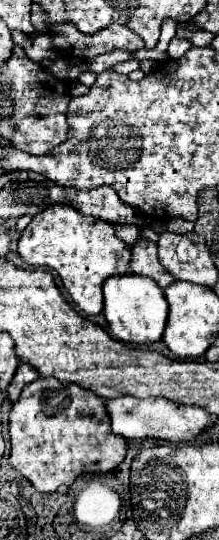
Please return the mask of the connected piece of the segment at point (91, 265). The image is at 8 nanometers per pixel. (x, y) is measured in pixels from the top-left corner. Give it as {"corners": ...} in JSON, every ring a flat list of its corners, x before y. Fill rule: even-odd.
{"corners":[[49,205,37,213,21,233,17,253,27,265,57,271,73,303,87,315,97,315,103,309,103,281,111,275,127,273,131,259,129,247,115,237,111,223,87,217,71,209,71,205]]}

